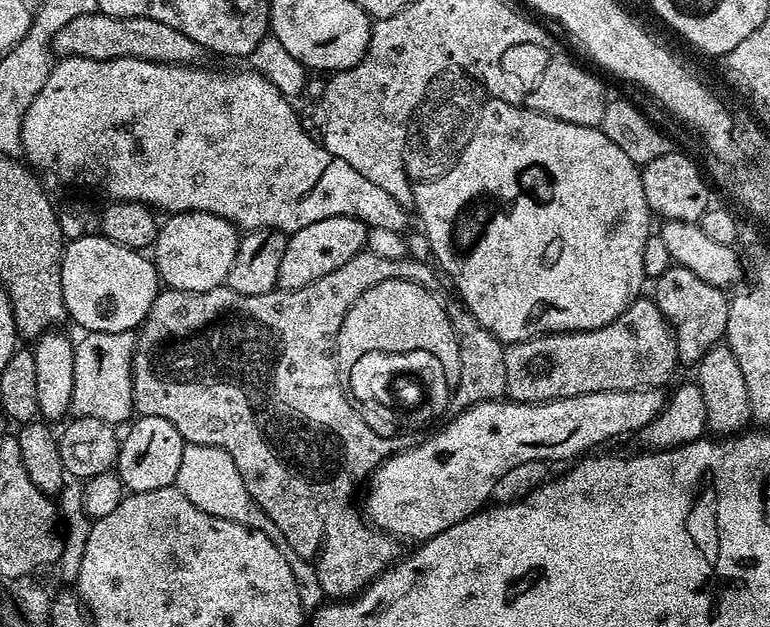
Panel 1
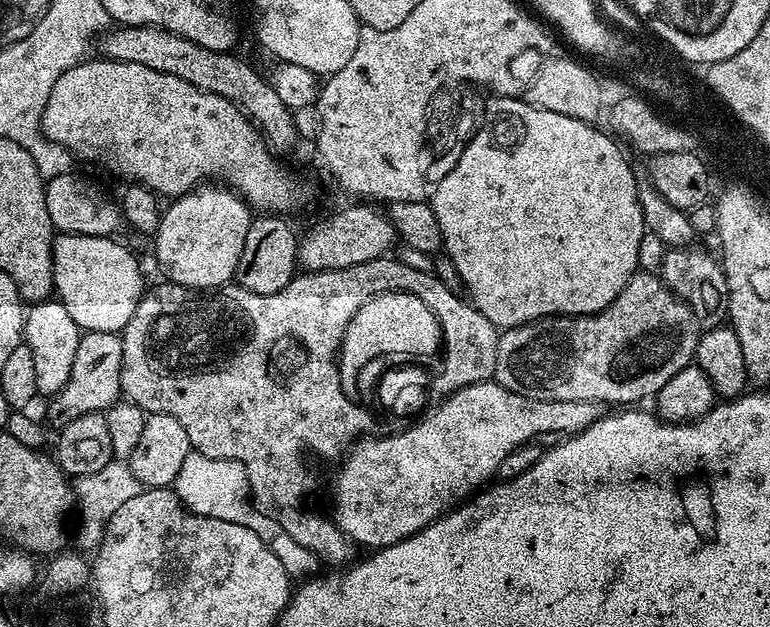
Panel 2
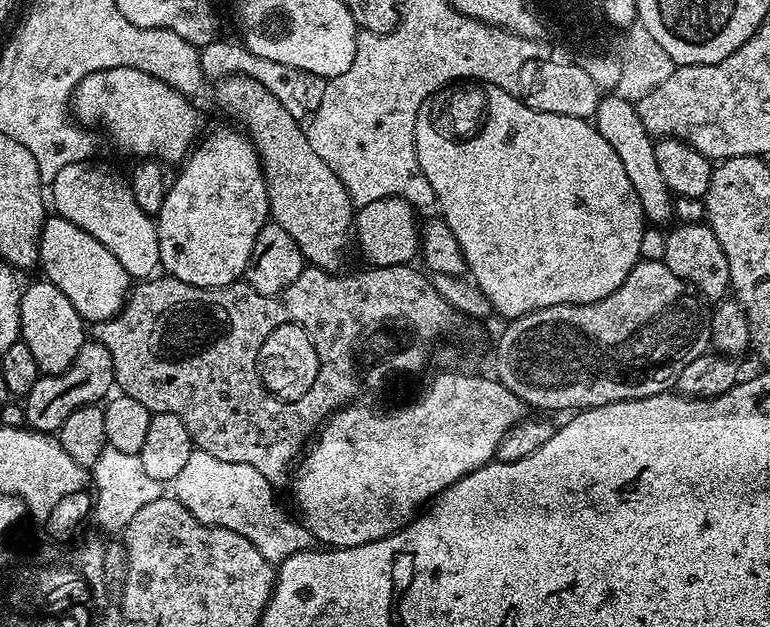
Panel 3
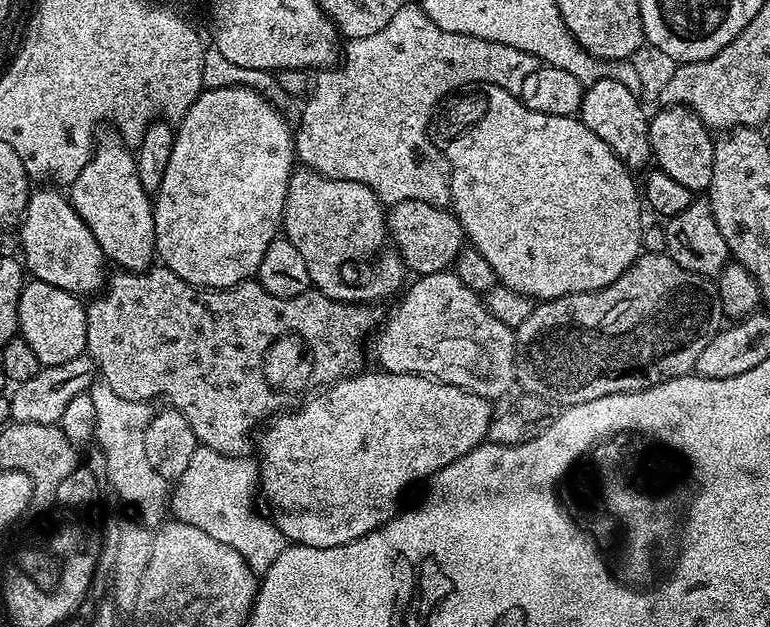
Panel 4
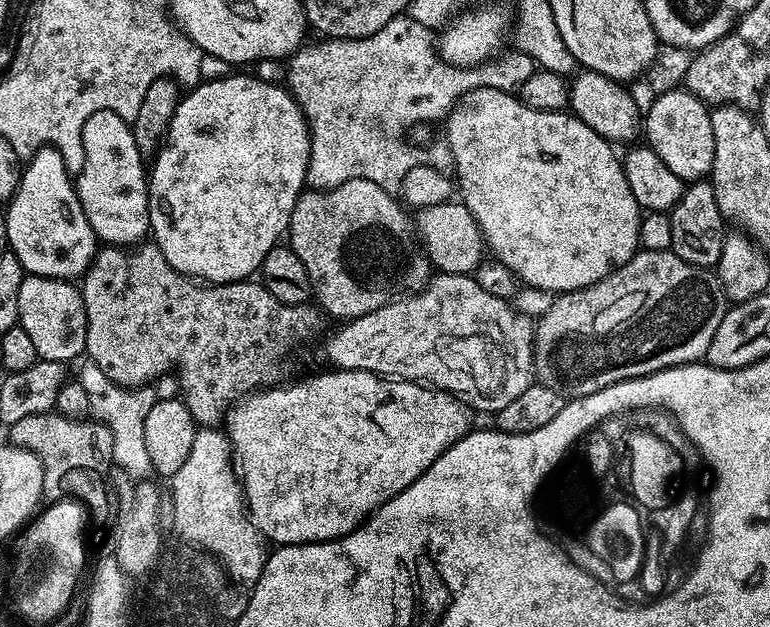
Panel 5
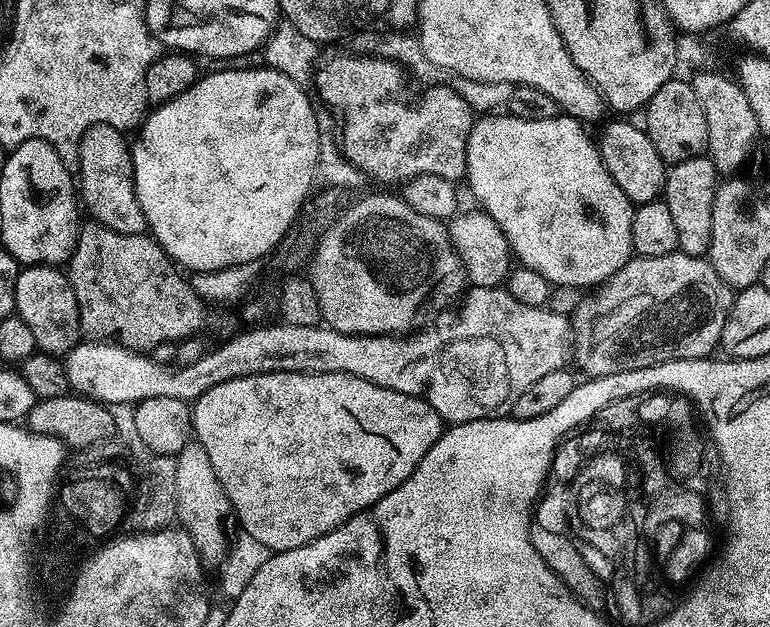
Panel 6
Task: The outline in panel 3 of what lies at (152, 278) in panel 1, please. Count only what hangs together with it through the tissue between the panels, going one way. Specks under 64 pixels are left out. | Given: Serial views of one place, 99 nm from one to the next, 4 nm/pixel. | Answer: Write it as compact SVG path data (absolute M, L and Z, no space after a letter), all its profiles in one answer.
M52 214L44 221L40 235L40 263L43 279L49 280L70 302L85 322L111 320L120 313L130 291L130 277L118 258L96 237L66 218Z

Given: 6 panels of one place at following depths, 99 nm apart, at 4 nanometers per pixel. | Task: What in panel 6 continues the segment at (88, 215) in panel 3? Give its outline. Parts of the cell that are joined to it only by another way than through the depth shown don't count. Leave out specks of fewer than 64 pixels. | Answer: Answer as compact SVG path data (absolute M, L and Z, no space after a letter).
M94 124L84 132L79 146L78 190L87 213L89 210L97 223L116 233L142 234L147 224L137 202L131 145L124 136L121 129L108 124Z

